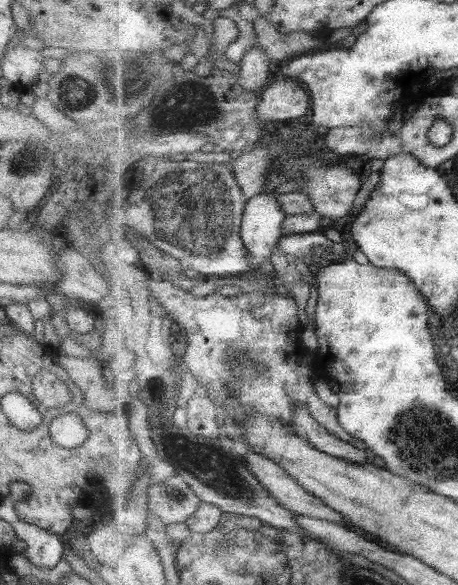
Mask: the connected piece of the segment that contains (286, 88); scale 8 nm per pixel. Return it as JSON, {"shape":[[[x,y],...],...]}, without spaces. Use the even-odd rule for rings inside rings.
{"shape":[[[287,77],[269,85],[261,93],[259,117],[263,126],[269,121],[287,121],[307,115],[312,96],[301,87],[302,82]]]}

